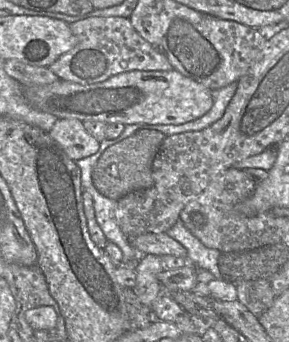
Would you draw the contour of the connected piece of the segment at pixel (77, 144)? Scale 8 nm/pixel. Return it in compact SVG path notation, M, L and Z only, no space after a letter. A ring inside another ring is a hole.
M58 119L48 133L73 161L95 154L100 146L78 119Z

